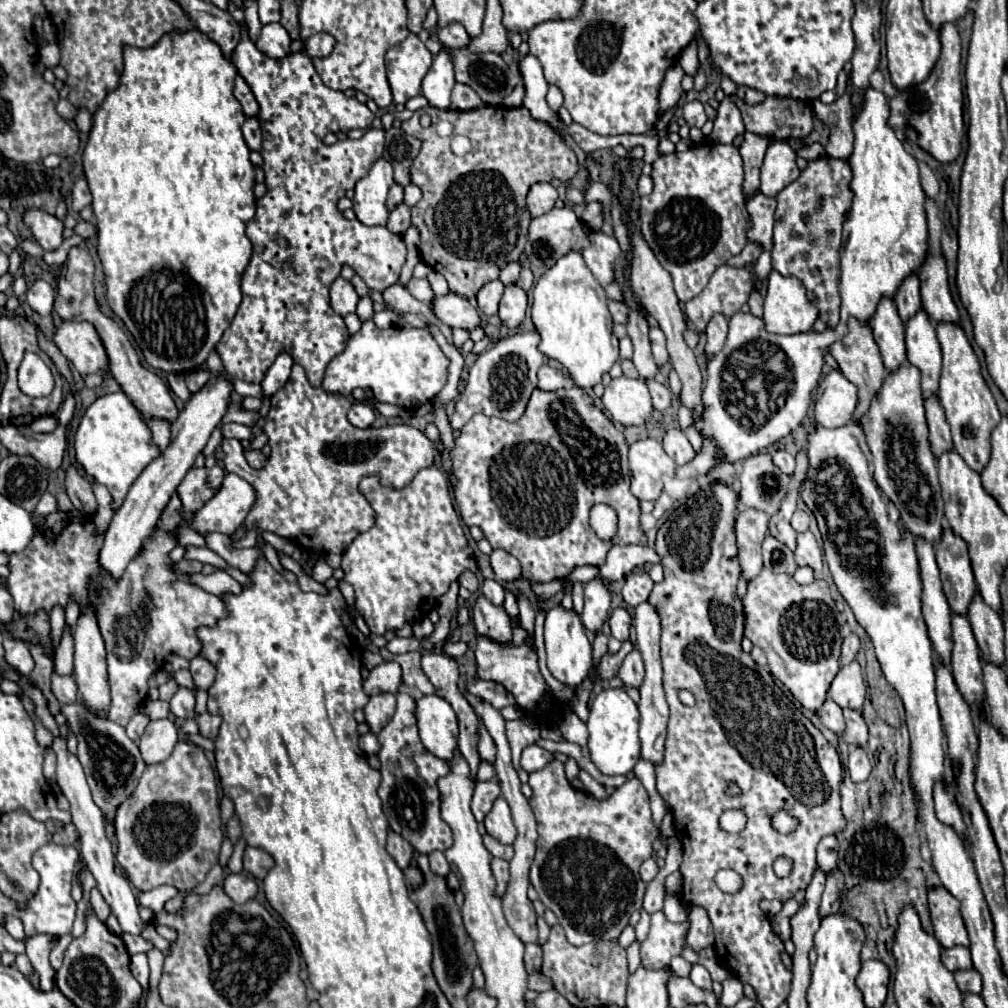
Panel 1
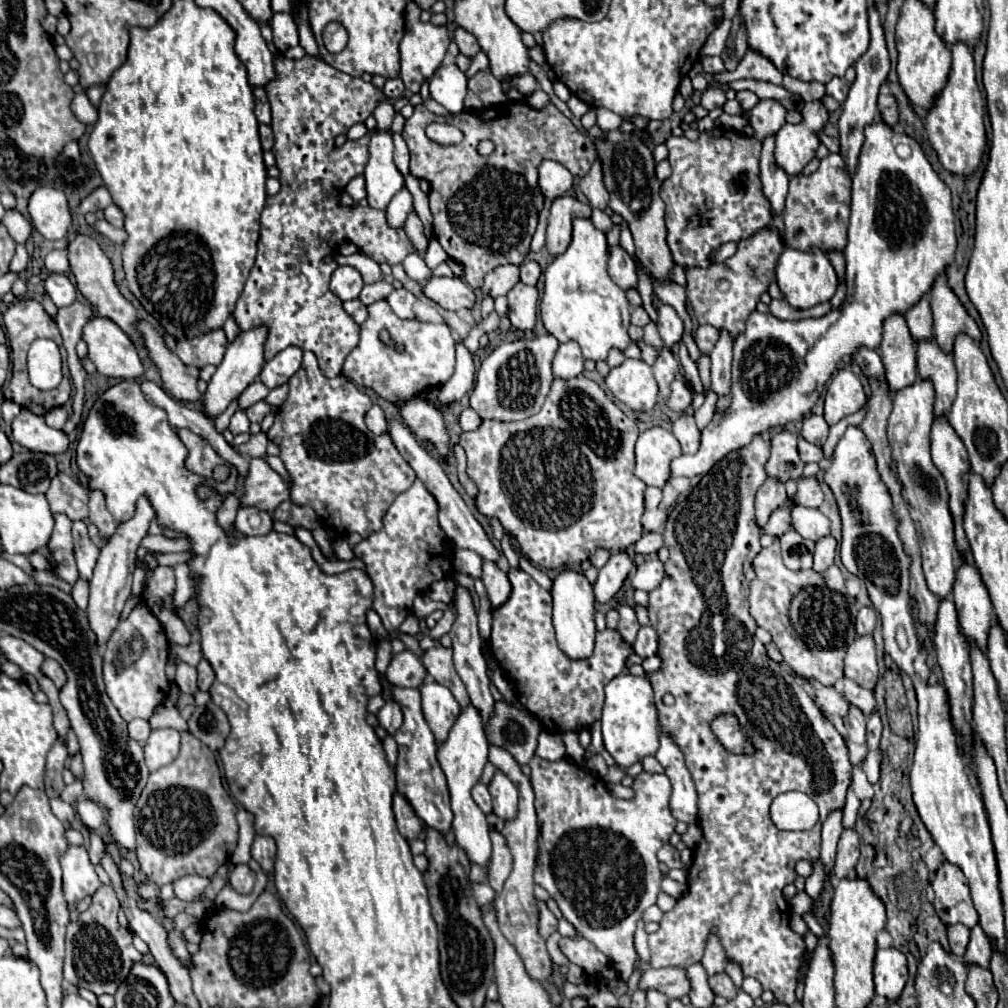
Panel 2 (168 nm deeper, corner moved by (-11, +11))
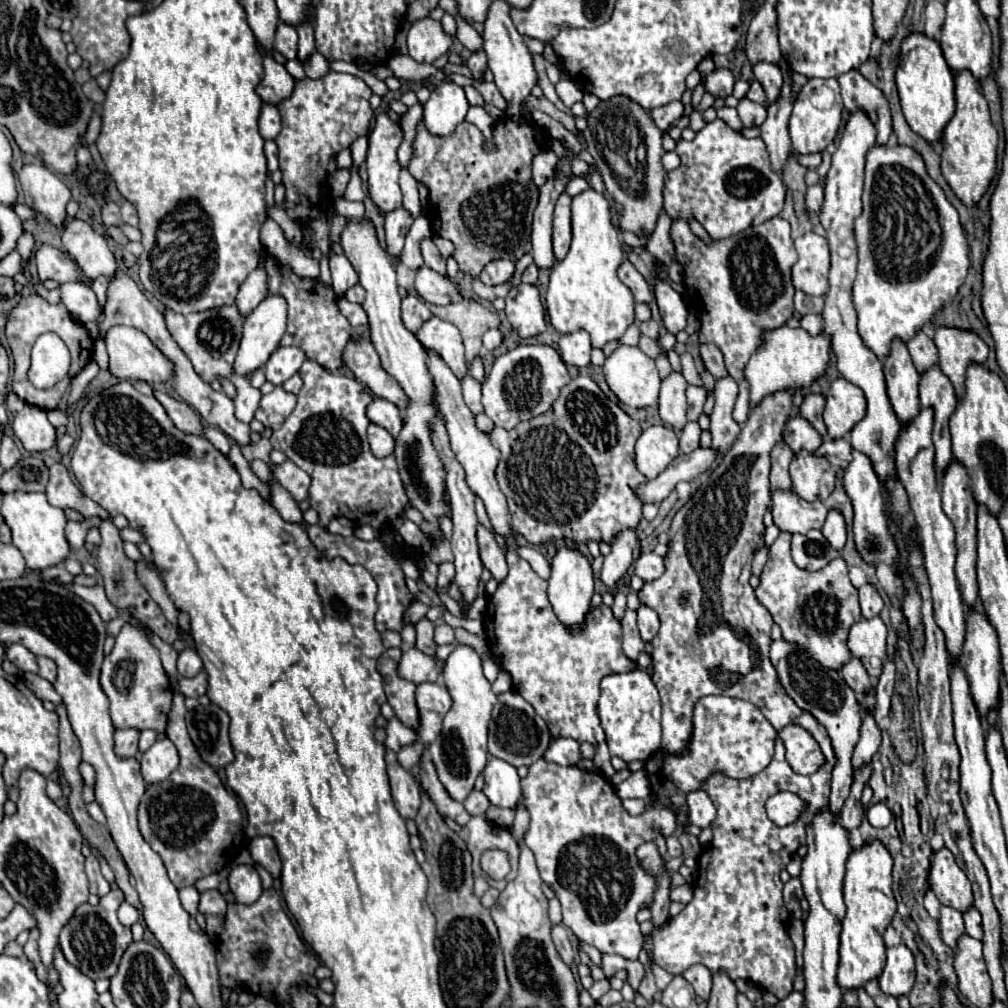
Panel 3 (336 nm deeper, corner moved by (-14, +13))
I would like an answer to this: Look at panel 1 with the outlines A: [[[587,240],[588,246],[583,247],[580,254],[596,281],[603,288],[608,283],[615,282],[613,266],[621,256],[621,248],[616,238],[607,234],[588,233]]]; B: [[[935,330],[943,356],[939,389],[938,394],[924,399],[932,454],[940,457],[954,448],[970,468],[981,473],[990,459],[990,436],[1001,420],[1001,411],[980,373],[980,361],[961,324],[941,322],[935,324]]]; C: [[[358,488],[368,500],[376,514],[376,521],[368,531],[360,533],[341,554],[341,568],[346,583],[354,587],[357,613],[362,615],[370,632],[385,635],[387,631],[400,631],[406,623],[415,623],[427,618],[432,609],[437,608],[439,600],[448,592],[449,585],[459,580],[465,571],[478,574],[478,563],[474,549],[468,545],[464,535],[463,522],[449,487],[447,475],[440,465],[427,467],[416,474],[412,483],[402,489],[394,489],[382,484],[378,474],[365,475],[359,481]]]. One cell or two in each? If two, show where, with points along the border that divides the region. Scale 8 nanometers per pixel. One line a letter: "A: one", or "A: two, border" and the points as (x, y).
A: one
B: two, border (937, 394), (950, 429), (953, 447)
C: one

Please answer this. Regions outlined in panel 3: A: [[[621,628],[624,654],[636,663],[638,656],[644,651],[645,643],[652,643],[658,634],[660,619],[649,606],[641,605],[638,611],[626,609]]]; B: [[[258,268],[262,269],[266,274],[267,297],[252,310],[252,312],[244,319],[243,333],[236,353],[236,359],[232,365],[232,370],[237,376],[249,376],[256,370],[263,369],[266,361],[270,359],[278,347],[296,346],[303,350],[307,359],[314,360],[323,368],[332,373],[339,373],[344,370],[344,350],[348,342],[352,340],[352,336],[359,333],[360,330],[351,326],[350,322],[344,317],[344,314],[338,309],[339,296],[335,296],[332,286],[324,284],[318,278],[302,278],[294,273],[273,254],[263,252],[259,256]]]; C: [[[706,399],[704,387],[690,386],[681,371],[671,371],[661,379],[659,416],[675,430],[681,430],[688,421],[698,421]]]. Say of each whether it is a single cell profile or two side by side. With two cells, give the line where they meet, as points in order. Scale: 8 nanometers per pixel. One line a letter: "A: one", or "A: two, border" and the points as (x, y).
A: two, border (637, 611), (636, 627), (639, 636), (645, 642)
B: two, border (267, 296), (278, 295), (286, 303), (286, 326), (285, 332), (279, 339), (279, 346)
C: two, border (689, 385), (684, 391), (686, 417), (689, 420)

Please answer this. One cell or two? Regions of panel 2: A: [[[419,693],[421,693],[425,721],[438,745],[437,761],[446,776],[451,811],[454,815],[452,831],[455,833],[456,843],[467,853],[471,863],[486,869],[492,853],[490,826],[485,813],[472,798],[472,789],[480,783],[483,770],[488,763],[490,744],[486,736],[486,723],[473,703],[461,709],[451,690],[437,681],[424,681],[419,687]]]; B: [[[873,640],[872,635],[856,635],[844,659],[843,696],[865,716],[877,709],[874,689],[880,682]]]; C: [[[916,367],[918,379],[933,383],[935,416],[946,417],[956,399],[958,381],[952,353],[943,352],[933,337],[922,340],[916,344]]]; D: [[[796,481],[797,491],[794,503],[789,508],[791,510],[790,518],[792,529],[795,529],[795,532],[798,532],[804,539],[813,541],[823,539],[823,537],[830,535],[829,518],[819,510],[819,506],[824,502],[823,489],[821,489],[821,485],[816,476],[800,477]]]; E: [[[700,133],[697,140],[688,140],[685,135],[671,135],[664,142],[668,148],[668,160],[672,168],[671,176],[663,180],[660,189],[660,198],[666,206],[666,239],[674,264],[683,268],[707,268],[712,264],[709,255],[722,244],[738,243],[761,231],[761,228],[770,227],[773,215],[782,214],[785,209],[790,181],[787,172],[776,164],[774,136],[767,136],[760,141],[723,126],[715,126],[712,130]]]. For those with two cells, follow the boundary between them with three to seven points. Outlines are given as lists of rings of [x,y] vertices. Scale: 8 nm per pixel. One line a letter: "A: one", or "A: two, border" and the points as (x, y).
A: two, border (462, 709), (454, 718), (447, 732), (447, 737), (438, 745)
B: two, border (844, 677), (853, 679), (861, 686), (873, 690)
C: one
D: two, border (793, 503), (806, 506), (818, 509)
E: two, border (762, 141), (759, 155), (759, 179), (762, 193), (768, 200), (770, 208), (774, 213)

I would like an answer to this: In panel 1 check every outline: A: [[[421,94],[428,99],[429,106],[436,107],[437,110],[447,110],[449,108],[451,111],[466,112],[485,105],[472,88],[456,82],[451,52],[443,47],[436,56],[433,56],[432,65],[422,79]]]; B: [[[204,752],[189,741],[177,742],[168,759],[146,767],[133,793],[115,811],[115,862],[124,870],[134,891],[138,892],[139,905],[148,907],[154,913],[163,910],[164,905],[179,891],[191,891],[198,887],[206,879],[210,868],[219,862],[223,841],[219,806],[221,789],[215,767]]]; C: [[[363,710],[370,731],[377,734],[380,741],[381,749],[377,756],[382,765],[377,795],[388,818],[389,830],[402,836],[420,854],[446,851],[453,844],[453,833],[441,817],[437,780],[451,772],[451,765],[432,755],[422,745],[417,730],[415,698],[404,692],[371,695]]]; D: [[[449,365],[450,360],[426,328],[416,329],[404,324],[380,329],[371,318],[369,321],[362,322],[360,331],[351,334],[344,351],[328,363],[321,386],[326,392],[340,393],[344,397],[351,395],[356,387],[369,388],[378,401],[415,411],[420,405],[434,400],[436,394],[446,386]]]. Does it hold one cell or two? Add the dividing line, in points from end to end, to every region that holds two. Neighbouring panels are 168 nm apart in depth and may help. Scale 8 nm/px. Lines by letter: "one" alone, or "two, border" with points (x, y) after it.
A: two, border (456, 82), (450, 92), (449, 108)
B: two, border (178, 891), (169, 884), (160, 884), (138, 892)
C: two, border (397, 694), (395, 711), (377, 733)
D: one

